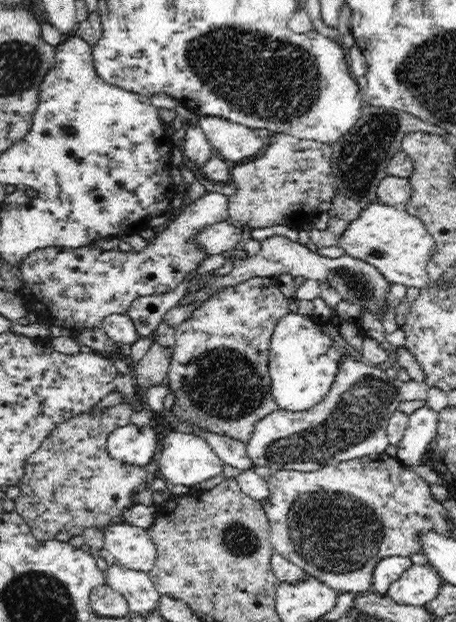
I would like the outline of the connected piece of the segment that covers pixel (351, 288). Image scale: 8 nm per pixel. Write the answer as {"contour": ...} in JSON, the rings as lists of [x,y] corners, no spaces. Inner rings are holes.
{"contour":[[[283,236],[266,238],[261,241],[262,249],[257,255],[239,256],[236,260],[233,270],[226,275],[216,276],[211,282],[202,288],[199,292],[180,301],[178,306],[182,304],[200,305],[202,301],[206,301],[212,293],[222,291],[224,288],[234,286],[237,283],[250,279],[252,277],[272,277],[280,276],[284,273],[290,273],[293,277],[304,277],[305,279],[315,279],[319,283],[325,281],[329,283],[340,295],[342,299],[349,300],[356,305],[360,305],[363,311],[372,314],[379,312],[385,306],[385,299],[388,295],[391,283],[376,269],[376,267],[348,256],[347,254],[338,257],[338,259],[330,259],[330,257],[322,257],[318,253],[309,251],[306,246],[298,242],[291,241]]]}

